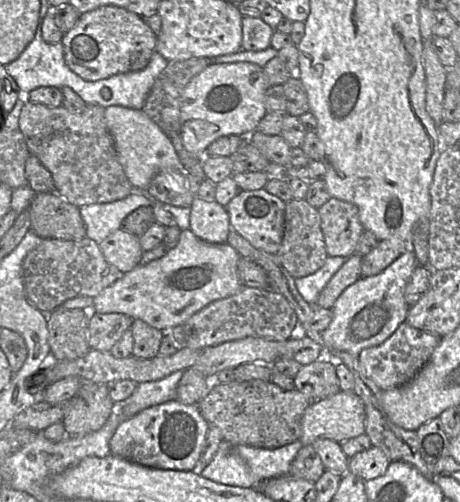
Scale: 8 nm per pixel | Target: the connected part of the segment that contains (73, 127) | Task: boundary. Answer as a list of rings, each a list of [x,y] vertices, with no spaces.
[[[27,101],[21,110],[19,130],[24,136],[30,154],[36,156],[50,171],[55,192],[77,207],[121,200],[132,191],[132,184],[119,161],[114,139],[107,127],[104,114],[105,108],[98,105],[86,104],[82,112],[71,113],[63,106],[48,107],[31,101]]]

